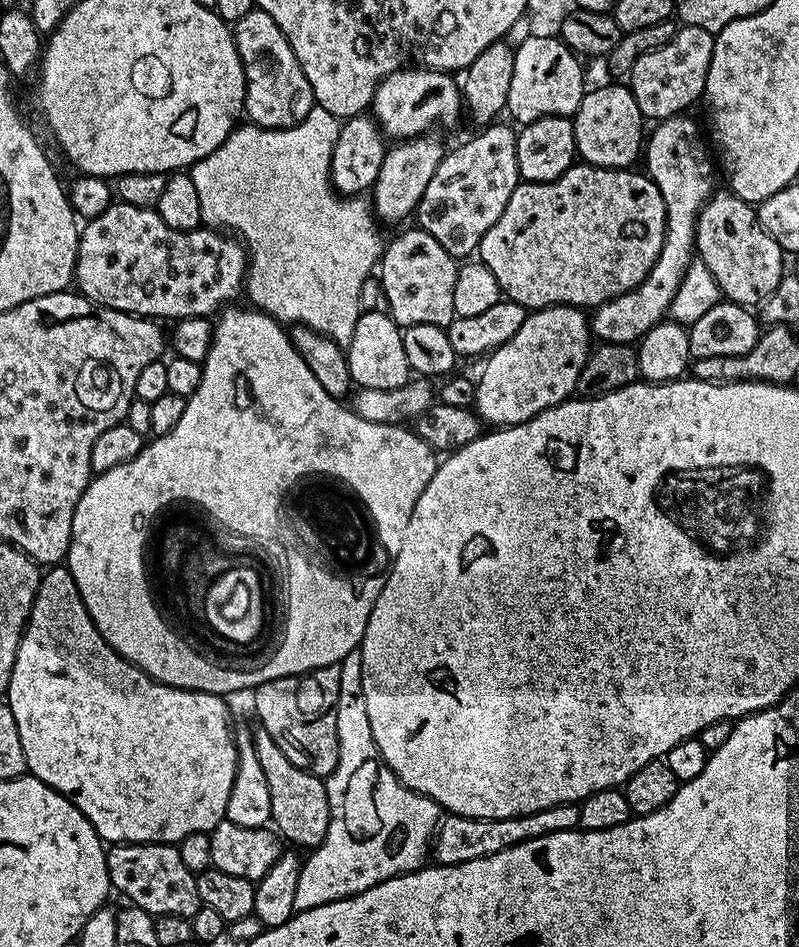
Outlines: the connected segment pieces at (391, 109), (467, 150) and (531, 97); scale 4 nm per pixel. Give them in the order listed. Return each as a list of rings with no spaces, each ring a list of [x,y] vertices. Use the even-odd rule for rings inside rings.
[[[409,66],[385,76],[370,105],[381,133],[393,141],[431,133],[435,124],[452,124],[462,116],[462,88],[457,77],[434,68]]]
[[[493,122],[477,131],[480,132],[477,136],[470,137],[453,152],[452,149],[445,151],[416,207],[415,223],[451,256],[468,258],[479,249],[486,230],[498,222],[502,210],[506,210],[506,202],[510,202],[510,194],[522,183],[518,170],[517,129],[511,123],[500,123]]]
[[[531,34],[525,41],[515,45],[514,75],[510,82],[506,112],[513,116],[511,119],[517,125],[523,126],[547,116],[571,118],[576,115],[584,97],[586,85],[584,68],[580,65],[583,64],[581,57],[564,45],[563,40],[552,36]]]

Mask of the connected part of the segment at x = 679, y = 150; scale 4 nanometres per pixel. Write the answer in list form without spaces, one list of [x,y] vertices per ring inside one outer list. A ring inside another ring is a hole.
[[[681,114],[679,116],[671,116],[669,120],[661,120],[655,125],[656,128],[647,133],[646,143],[642,149],[642,164],[646,169],[646,175],[654,182],[654,186],[658,186],[658,190],[662,194],[662,202],[666,202],[666,238],[664,239],[664,245],[662,246],[662,254],[658,254],[658,262],[654,262],[654,266],[650,270],[650,274],[646,274],[646,278],[640,283],[638,287],[634,290],[630,290],[626,294],[622,294],[618,298],[613,300],[607,300],[605,304],[600,304],[591,313],[590,316],[590,327],[592,330],[592,335],[601,344],[630,344],[635,345],[645,334],[652,329],[655,324],[659,324],[661,320],[665,319],[665,316],[669,313],[672,303],[674,302],[674,294],[678,294],[678,286],[682,286],[682,278],[686,274],[686,270],[692,263],[694,263],[694,253],[696,251],[696,223],[700,217],[700,211],[704,209],[704,203],[710,199],[712,193],[717,191],[718,184],[716,184],[716,172],[712,169],[712,160],[714,164],[714,156],[708,153],[709,141],[706,139],[704,141],[704,136],[700,133],[700,128],[691,120],[691,115]]]

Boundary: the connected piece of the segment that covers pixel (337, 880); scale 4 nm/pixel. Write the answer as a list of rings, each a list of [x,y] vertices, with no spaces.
[[[357,650],[348,655],[347,660],[341,660],[340,677],[338,678],[338,710],[336,717],[338,718],[338,766],[334,766],[334,770],[326,777],[328,786],[328,801],[330,802],[330,826],[326,830],[326,838],[317,846],[311,849],[303,857],[300,877],[298,878],[298,894],[296,895],[296,912],[305,912],[314,906],[326,906],[326,902],[334,902],[342,898],[350,898],[354,894],[358,894],[362,890],[366,890],[370,886],[378,886],[378,882],[386,882],[395,876],[401,876],[403,872],[414,872],[417,868],[425,863],[424,859],[429,859],[430,845],[435,837],[437,827],[442,819],[442,809],[440,805],[435,804],[428,796],[418,794],[414,790],[410,790],[396,777],[390,770],[390,766],[386,766],[386,762],[380,757],[378,746],[374,742],[374,730],[370,730],[370,718],[366,715],[366,698],[362,690],[362,654]]]

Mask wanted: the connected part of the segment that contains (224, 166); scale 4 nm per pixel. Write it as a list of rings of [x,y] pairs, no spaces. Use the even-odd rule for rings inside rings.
[[[318,106],[312,107],[310,114],[306,114],[306,118],[302,118],[302,122],[289,128],[260,128],[251,122],[244,122],[233,128],[231,134],[226,138],[226,142],[222,142],[222,146],[218,146],[218,150],[214,150],[214,154],[206,154],[206,158],[193,164],[190,175],[194,187],[198,189],[198,203],[202,206],[201,225],[211,226],[217,230],[227,229],[229,233],[239,237],[246,249],[248,258],[246,296],[248,292],[249,298],[252,299],[249,300],[251,307],[266,313],[267,316],[272,316],[285,326],[309,328],[315,332],[321,332],[323,336],[328,336],[335,344],[347,346],[350,338],[354,338],[354,326],[358,326],[358,318],[362,311],[360,295],[364,292],[364,283],[367,282],[371,272],[373,275],[374,269],[380,263],[382,240],[380,244],[380,232],[376,229],[378,221],[373,213],[371,203],[360,196],[341,196],[332,187],[328,171],[330,170],[334,142],[338,142],[340,125],[341,121],[337,116],[330,114],[330,110],[322,110]]]

